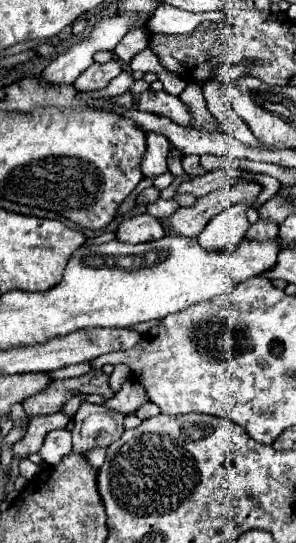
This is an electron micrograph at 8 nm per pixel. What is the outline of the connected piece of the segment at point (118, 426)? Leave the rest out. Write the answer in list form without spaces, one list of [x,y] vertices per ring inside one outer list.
[[[82,404],[74,416],[72,452],[88,454],[94,448],[108,448],[124,434],[122,422],[124,414],[98,404]]]

